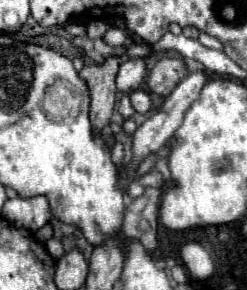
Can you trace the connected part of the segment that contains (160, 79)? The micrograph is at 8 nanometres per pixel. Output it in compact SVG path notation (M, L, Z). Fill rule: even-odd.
M162 57L158 63L152 67L150 77L148 77L148 87L152 95L158 95L166 99L174 87L188 77L188 65L184 59L174 59L174 57Z

